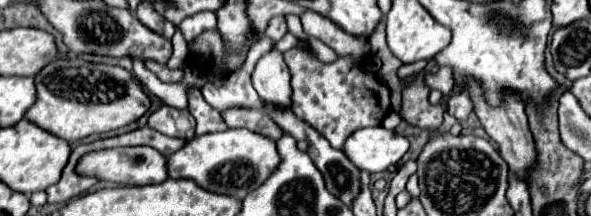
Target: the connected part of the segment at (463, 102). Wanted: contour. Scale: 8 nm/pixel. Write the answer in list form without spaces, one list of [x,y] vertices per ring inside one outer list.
[[[465,87],[465,91],[463,91],[461,95],[453,95],[453,97],[449,99],[449,107],[447,107],[447,109],[449,109],[449,113],[451,113],[453,117],[457,117],[459,121],[465,119],[467,113],[473,111],[473,103],[471,103],[471,99],[469,99],[467,87]]]

